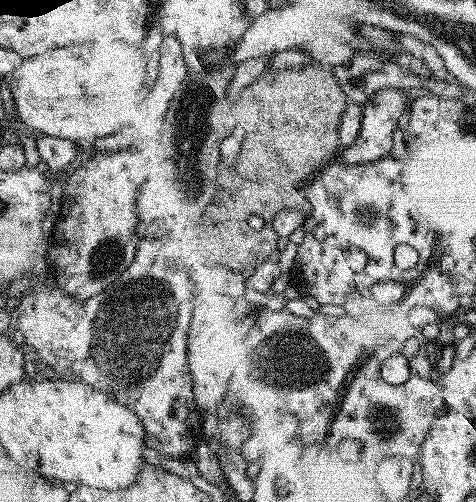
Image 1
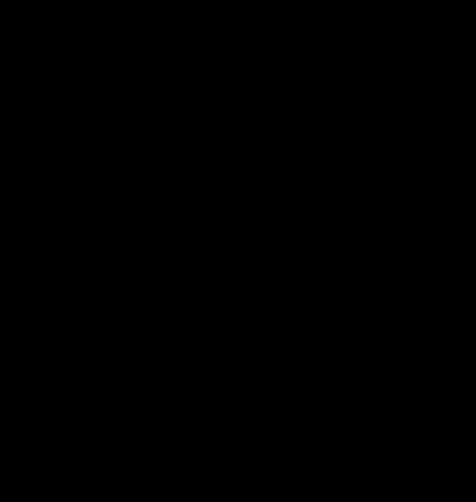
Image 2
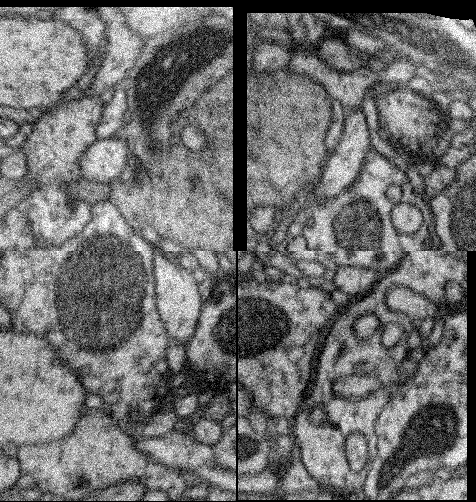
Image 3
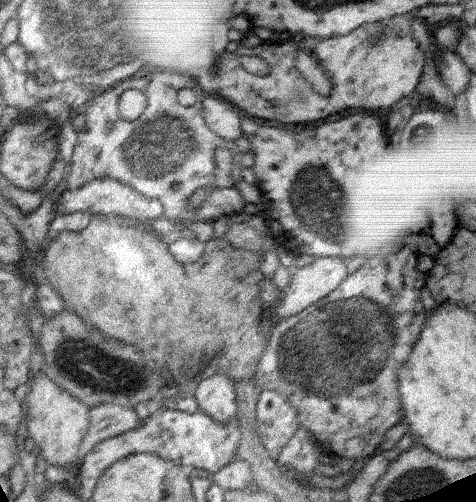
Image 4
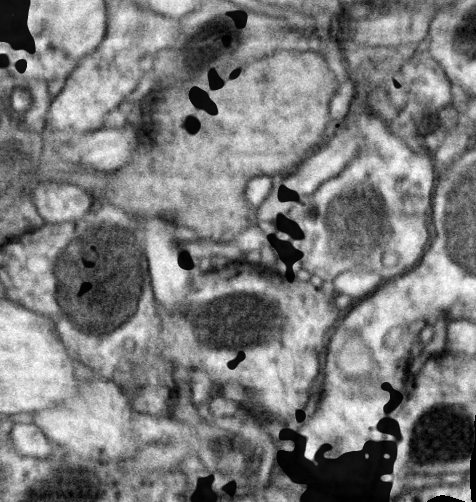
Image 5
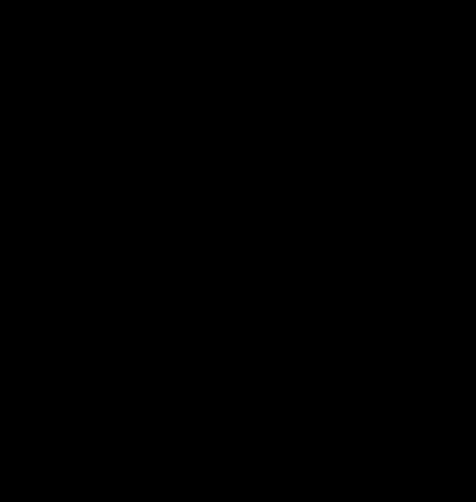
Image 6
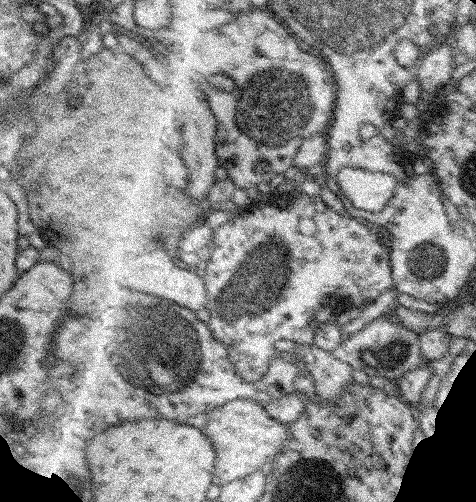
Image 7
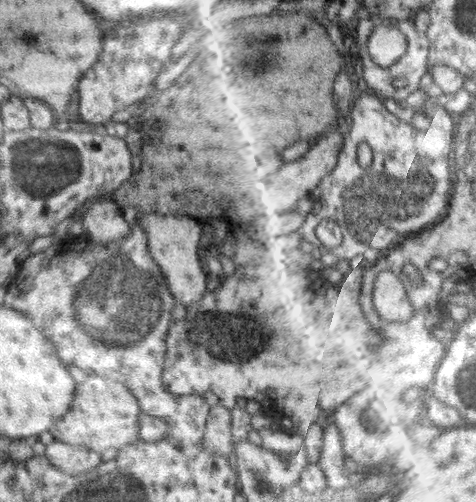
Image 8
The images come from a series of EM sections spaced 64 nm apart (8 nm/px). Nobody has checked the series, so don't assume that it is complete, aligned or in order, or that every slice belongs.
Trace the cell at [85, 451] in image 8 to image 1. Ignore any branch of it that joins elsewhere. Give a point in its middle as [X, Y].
[48, 501]

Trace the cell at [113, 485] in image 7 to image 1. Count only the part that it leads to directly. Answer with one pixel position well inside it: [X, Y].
[82, 436]

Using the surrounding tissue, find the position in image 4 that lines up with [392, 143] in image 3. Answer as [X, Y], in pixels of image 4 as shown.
[62, 156]

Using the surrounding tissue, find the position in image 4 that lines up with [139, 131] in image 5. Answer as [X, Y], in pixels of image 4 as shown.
[195, 382]

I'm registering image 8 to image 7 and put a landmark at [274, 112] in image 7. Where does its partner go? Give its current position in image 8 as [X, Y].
[374, 210]

